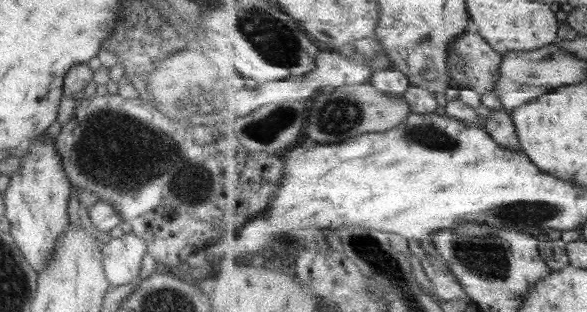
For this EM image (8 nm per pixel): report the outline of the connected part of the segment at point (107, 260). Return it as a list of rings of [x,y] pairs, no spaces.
[[[134,232],[111,238],[102,249],[102,266],[110,287],[138,281],[146,252],[146,242]]]

